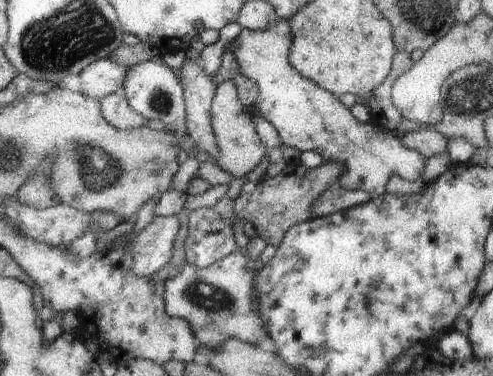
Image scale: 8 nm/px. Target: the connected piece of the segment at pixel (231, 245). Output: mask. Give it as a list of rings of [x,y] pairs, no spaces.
[[[199,207],[190,212],[187,237],[184,242],[186,259],[199,268],[239,250],[230,222],[213,208]]]

